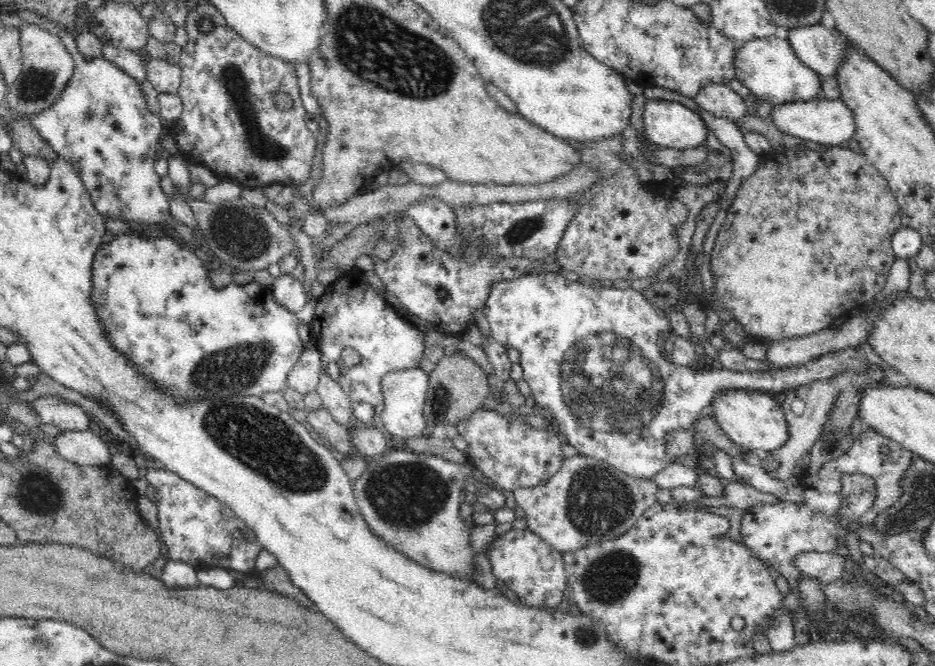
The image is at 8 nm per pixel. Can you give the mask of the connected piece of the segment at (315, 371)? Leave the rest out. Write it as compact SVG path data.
M312 338L293 366L287 379L287 387L300 395L315 392L322 374L321 358L320 351L316 349L316 338Z

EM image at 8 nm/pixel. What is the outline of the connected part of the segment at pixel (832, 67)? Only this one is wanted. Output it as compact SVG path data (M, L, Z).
M816 24L812 26L794 27L782 33L784 37L787 37L796 56L808 68L816 71L822 77L827 76L835 78L837 70L844 60L845 50L847 46L850 45L847 38L837 28L828 30L824 25Z

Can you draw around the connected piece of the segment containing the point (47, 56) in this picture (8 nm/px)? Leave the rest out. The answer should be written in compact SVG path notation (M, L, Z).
M24 23L19 28L22 74L7 87L6 102L12 111L30 118L32 114L44 112L60 96L73 77L75 62L58 35L40 29L38 25Z

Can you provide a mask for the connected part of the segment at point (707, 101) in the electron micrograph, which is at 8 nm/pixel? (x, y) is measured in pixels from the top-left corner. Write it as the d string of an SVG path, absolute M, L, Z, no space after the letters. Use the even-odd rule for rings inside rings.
M708 84L694 97L700 109L730 122L738 122L747 116L749 104L744 102L727 84Z

